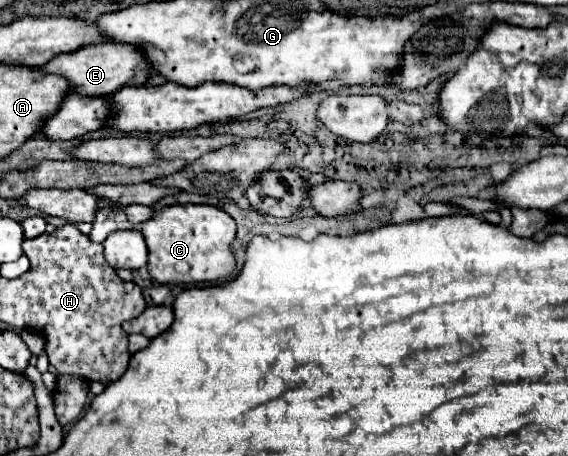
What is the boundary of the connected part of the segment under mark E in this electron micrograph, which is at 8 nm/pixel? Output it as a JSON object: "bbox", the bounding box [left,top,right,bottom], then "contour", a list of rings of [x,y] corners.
{"bbox":[39,43,149,97],"contour":[[[93,43],[87,47],[79,47],[77,51],[71,53],[61,53],[43,67],[39,67],[41,73],[57,73],[69,81],[69,93],[71,95],[81,95],[81,97],[107,97],[119,91],[121,87],[133,83],[131,79],[135,77],[135,85],[143,85],[149,77],[149,63],[147,59],[137,51],[133,45],[125,43]]]}

